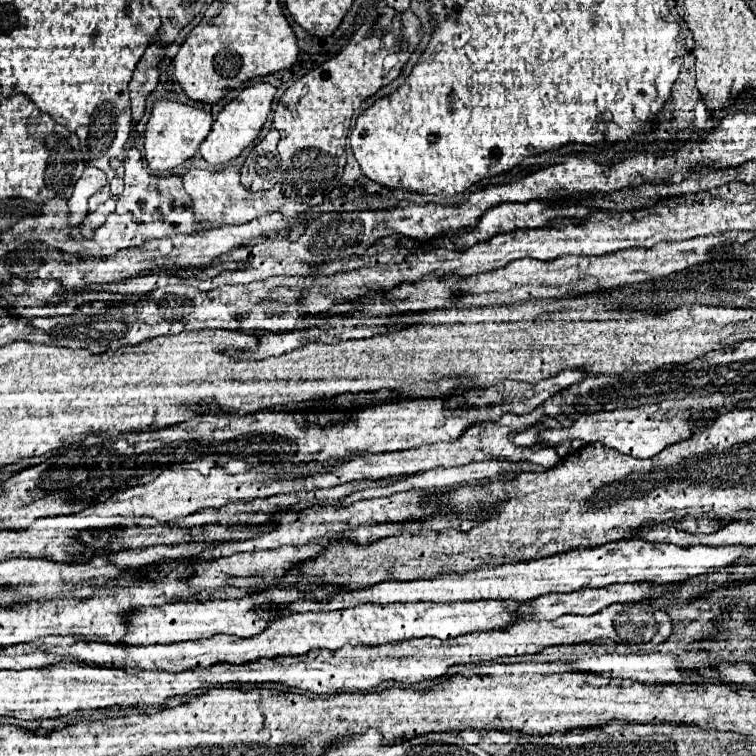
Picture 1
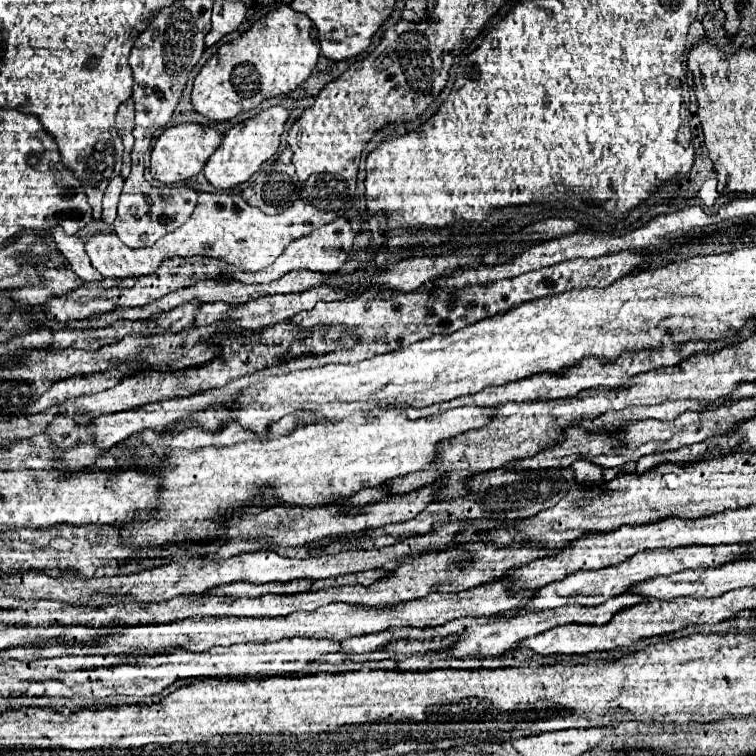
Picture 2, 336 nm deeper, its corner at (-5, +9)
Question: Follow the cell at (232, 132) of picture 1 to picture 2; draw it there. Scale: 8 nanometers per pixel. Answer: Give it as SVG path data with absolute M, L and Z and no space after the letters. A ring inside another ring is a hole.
M273 105L269 109L259 111L257 115L253 115L251 119L233 125L225 135L221 145L215 149L215 153L209 157L209 161L205 163L205 177L209 183L213 183L213 187L217 189L231 189L239 183L245 183L263 161L271 159L277 153L279 147L279 137L285 129L285 121L289 117L289 111L281 105Z

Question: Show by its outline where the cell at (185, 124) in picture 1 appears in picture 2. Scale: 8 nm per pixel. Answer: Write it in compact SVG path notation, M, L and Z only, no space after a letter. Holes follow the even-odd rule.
M179 123L175 127L167 127L161 137L157 139L155 147L151 149L151 175L153 179L161 183L179 183L185 181L199 171L203 171L207 159L211 153L219 147L221 143L221 133L217 133L209 125L199 125L199 123Z

